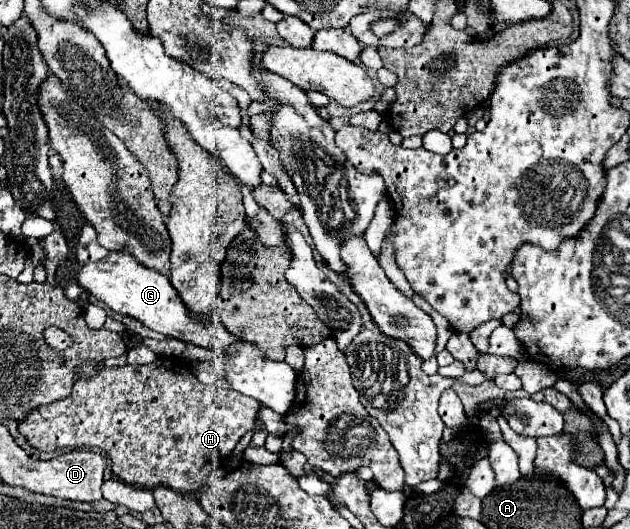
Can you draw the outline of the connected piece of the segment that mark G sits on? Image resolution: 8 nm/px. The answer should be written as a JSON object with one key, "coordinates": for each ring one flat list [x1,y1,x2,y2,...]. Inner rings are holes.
{"coordinates":[[110,251,108,257,96,263,82,265,78,271,78,283,86,291,90,291,102,305,108,305,114,313,138,319,144,327,158,331,166,337,174,337,184,343,208,349,226,349,228,345,232,345,232,341,236,341,236,337,232,337,220,321,208,321,208,325,192,321,192,317,188,317,188,309,184,309,180,295,172,289,166,275,140,265,128,253]]}

